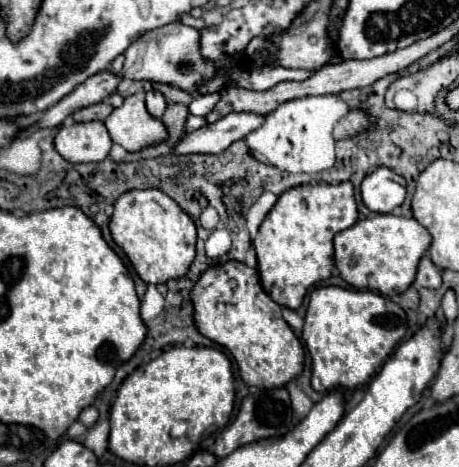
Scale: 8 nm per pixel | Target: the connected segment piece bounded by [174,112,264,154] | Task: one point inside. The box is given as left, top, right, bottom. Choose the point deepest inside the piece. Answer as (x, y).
(212, 138)

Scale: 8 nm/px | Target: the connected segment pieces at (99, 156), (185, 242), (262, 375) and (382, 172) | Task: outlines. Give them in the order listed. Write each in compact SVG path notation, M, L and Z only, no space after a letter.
M100 120L92 122L80 122L66 128L60 128L54 140L54 146L58 154L76 164L76 162L102 162L110 148L112 138Z
M158 188L130 190L122 194L114 204L110 232L146 284L162 284L172 278L182 278L196 254L194 220Z
M230 260L222 266L208 268L198 284L192 290L192 302L194 302L194 318L198 330L214 340L216 344L230 350L234 356L240 376L248 386L258 388L274 388L274 386L286 386L290 380L302 374L304 370L304 348L298 340L298 336L292 332L292 328L282 318L282 308L264 292L260 284L260 276L256 268L248 268L242 262Z
M376 168L362 180L362 202L378 214L390 214L406 198L406 180L390 168Z

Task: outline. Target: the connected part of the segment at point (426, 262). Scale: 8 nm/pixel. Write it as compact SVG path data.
M428 254L420 260L418 274L416 274L416 284L424 286L424 288L430 288L430 290L440 288L440 284L442 284L442 270L438 266L434 266L434 262L430 260Z

